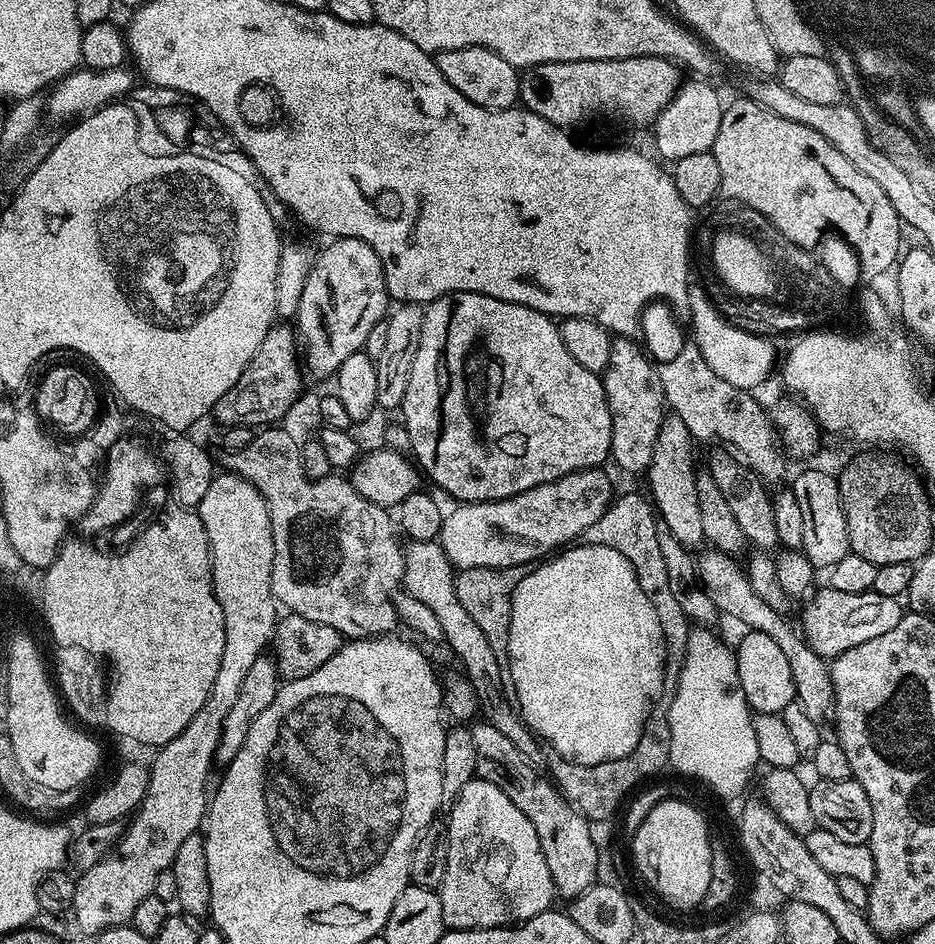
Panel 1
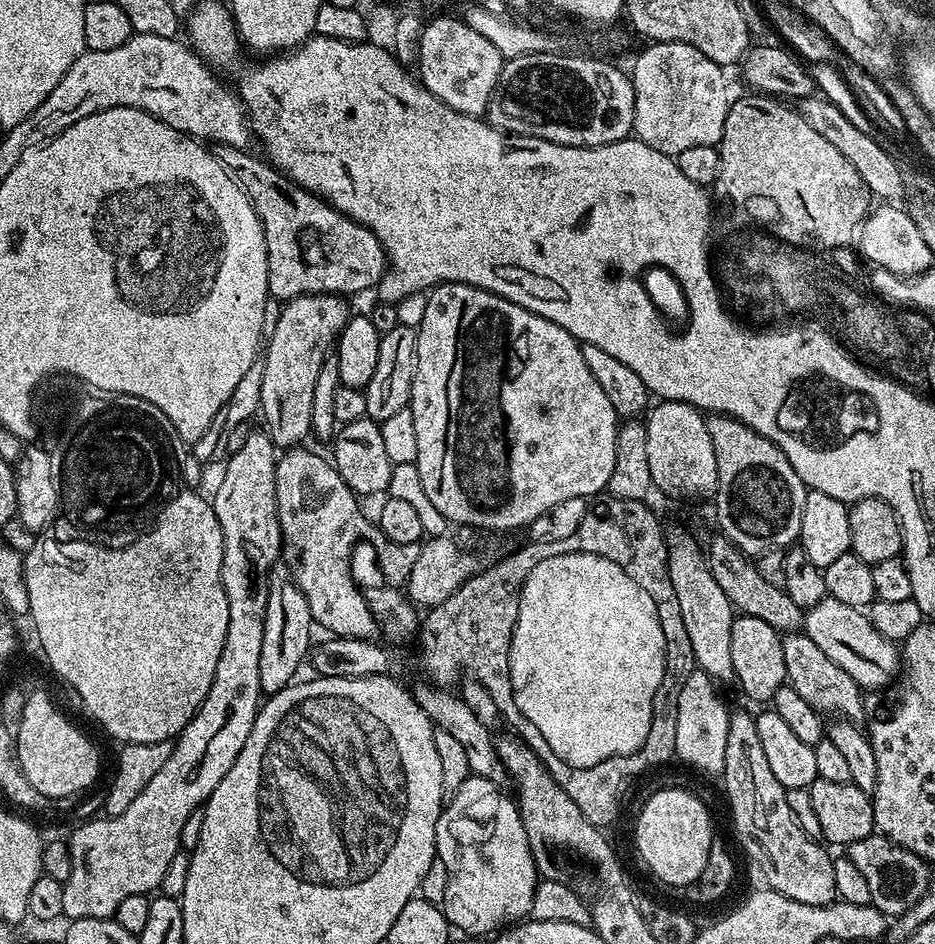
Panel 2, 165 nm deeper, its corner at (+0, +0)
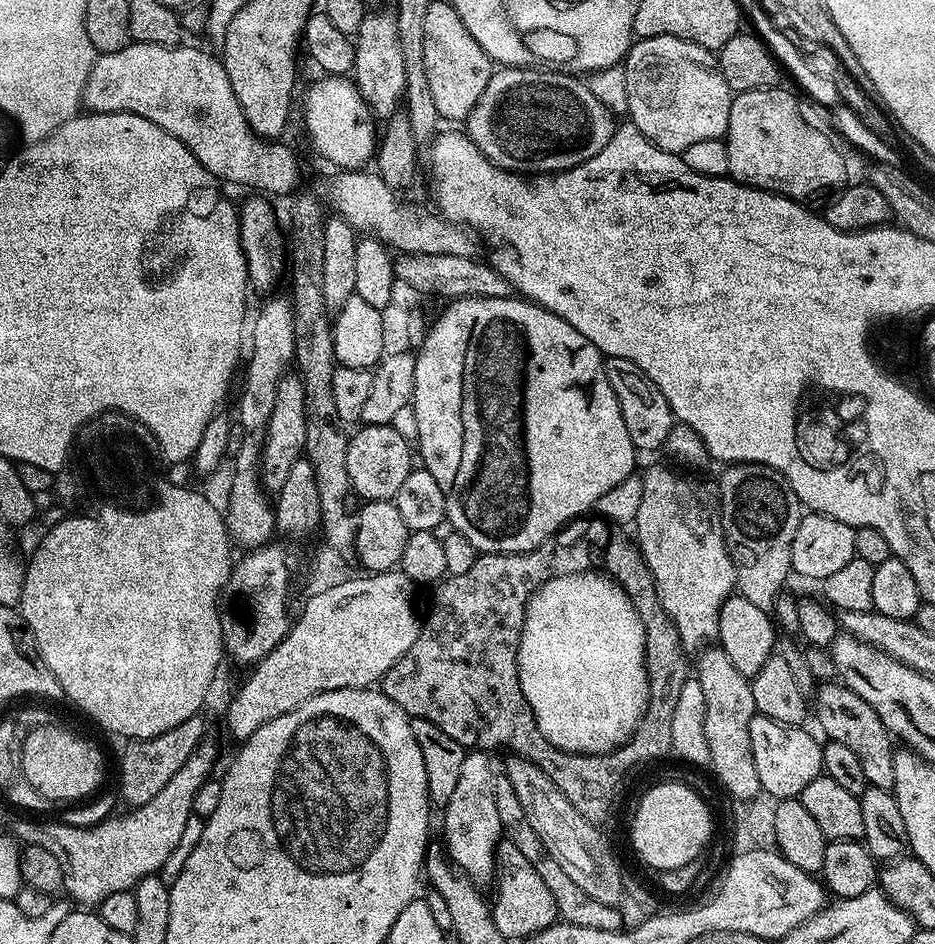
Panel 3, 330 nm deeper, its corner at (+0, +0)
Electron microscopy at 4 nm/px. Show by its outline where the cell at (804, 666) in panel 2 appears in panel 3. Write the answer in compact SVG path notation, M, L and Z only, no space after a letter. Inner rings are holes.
M821 683L814 694L814 720L815 716L827 739L842 742L842 746L847 746L853 754L858 754L862 774L866 774L871 787L881 788L887 792L895 789L894 758L892 757L894 737L882 722L882 718L874 714L874 710L864 699L841 683Z

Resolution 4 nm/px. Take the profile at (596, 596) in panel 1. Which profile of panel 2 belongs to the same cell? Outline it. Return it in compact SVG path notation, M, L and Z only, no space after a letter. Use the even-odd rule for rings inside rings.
M567 552L557 556L547 556L526 578L520 591L520 609L516 619L516 628L512 631L512 649L508 655L508 673L512 679L514 702L518 702L518 710L530 721L547 740L547 745L554 750L558 758L567 765L578 769L588 769L605 761L606 758L628 756L645 744L649 736L650 722L653 718L654 694L658 694L658 686L662 686L664 667L666 666L666 638L662 634L662 625L658 623L658 610L654 598L618 566L605 556L589 552Z

